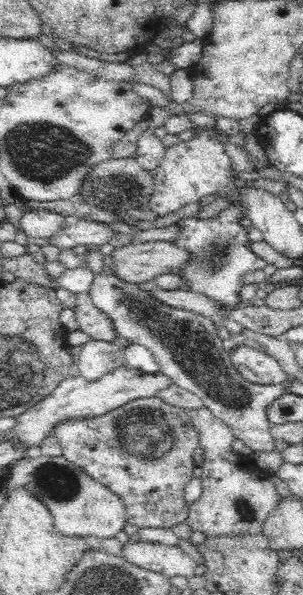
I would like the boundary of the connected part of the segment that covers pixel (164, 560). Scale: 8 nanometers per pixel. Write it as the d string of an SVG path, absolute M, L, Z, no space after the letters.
M145 541L125 543L122 556L130 564L167 576L183 576L190 578L195 575L196 563L179 546L153 544Z

